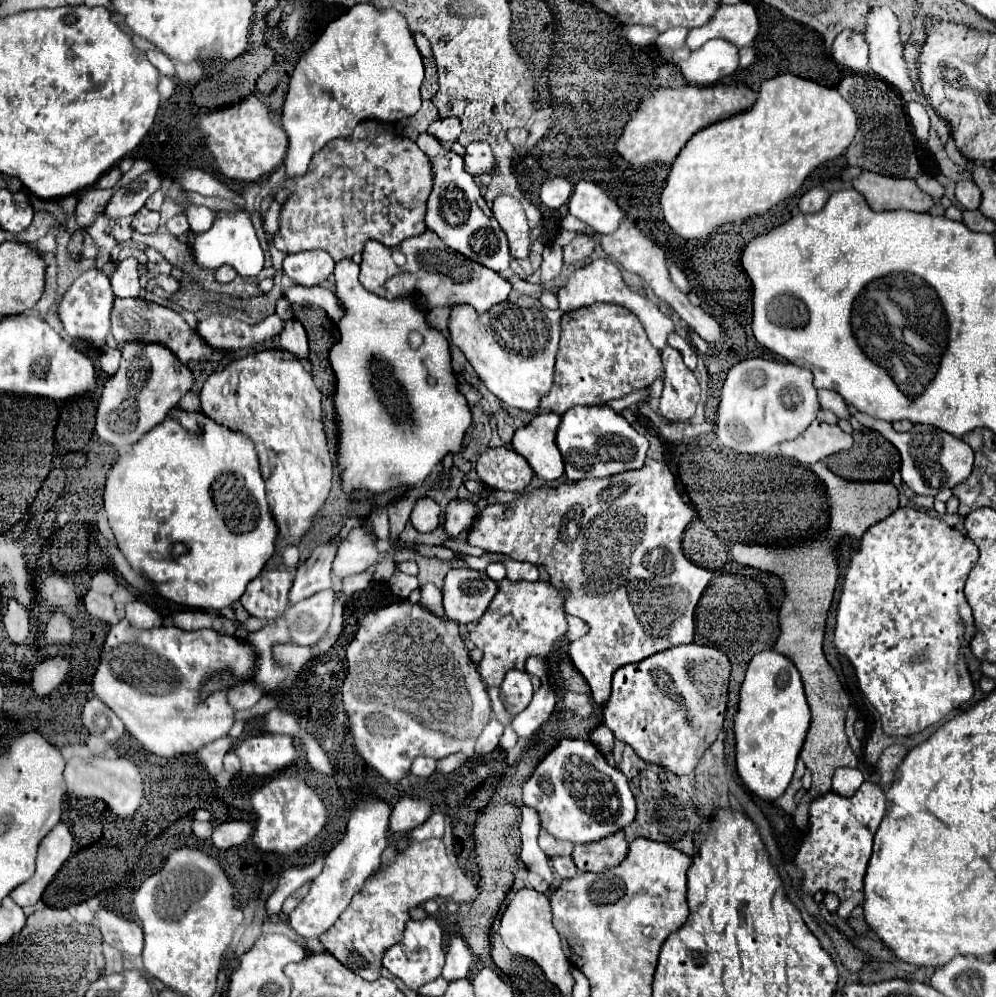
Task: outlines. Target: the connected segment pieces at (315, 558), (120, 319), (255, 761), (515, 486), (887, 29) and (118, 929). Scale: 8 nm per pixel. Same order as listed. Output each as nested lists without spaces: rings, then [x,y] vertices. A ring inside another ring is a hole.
[[[334,540],[318,546],[312,556],[308,556],[308,560],[304,564],[298,566],[296,570],[296,578],[294,584],[290,588],[290,606],[300,602],[302,598],[310,598],[312,594],[332,588],[332,580],[330,580],[330,566],[334,560],[336,548],[334,548]]]
[[[116,298],[114,308],[112,308],[112,334],[118,342],[128,342],[128,340],[144,340],[144,342],[160,342],[164,346],[168,346],[182,364],[188,364],[190,360],[196,362],[222,362],[228,354],[228,350],[216,350],[206,346],[204,338],[200,338],[200,334],[196,334],[196,330],[192,330],[186,320],[164,306],[146,302],[142,298]]]
[[[280,734],[250,736],[236,748],[236,754],[242,762],[242,770],[258,776],[272,776],[296,758],[292,738]]]
[[[488,448],[478,456],[476,472],[484,484],[496,490],[522,492],[532,480],[528,462],[508,448]]]
[[[888,6],[872,8],[864,36],[870,46],[870,68],[900,92],[910,92],[906,62],[902,58],[902,40],[898,36],[898,18]]]
[[[102,908],[96,914],[96,926],[100,928],[106,944],[110,944],[130,956],[142,954],[144,932],[142,932],[142,926],[138,926],[136,922],[124,920],[124,918],[116,916],[114,912],[108,912]]]

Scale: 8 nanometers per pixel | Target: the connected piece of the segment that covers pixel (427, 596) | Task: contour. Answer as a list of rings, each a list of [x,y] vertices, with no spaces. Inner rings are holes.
[[[426,584],[422,586],[422,598],[420,604],[424,608],[428,608],[430,612],[434,612],[436,616],[444,616],[444,606],[442,606],[442,590],[436,588],[434,584]]]

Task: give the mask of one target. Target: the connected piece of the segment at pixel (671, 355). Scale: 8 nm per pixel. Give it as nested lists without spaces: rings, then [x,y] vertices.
[[[666,346],[662,350],[664,362],[664,390],[660,396],[660,412],[672,422],[686,422],[694,416],[700,384],[690,368],[682,362],[678,350]]]

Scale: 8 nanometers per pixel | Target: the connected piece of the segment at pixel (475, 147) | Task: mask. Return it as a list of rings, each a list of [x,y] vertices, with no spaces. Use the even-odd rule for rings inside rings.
[[[472,142],[466,148],[464,154],[464,168],[470,176],[480,176],[492,172],[496,166],[496,160],[492,156],[492,150],[486,142]]]

